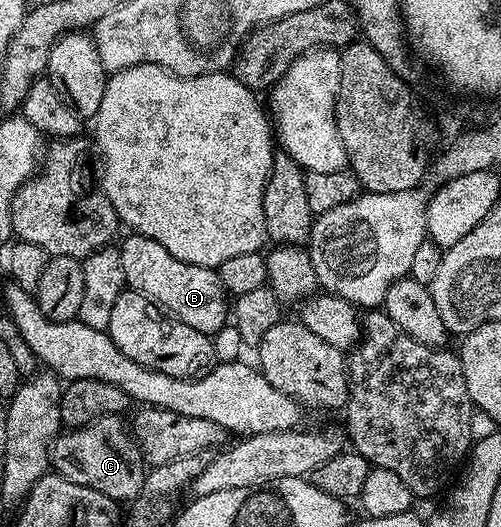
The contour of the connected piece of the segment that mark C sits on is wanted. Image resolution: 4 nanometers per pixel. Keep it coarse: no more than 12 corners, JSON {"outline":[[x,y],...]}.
{"outline":[[121,415],[59,431],[53,471],[133,501],[148,468]]}

